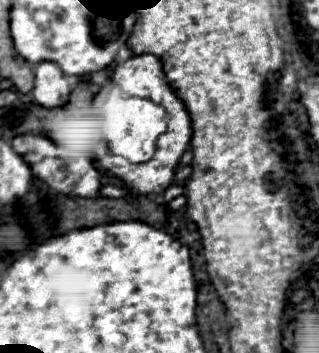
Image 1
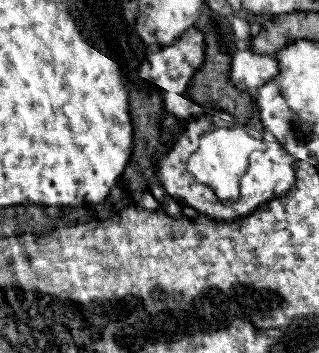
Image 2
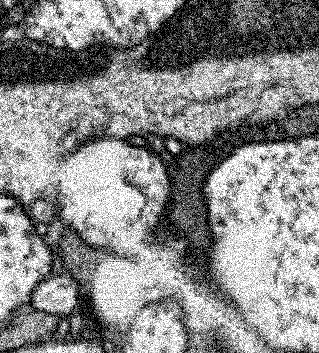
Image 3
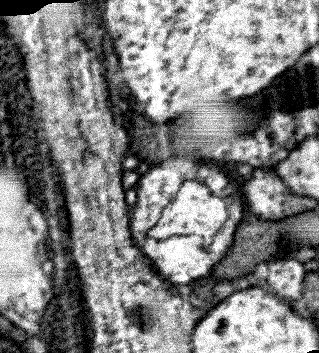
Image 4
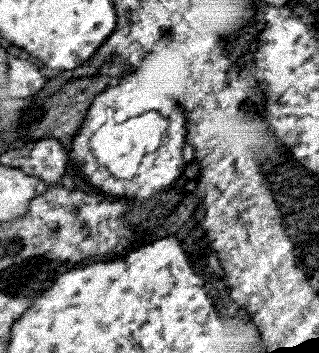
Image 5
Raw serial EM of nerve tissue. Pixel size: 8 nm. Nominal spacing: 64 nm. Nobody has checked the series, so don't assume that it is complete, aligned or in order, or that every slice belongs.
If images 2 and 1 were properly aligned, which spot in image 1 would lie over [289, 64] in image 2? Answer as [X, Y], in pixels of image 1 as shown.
[40, 43]

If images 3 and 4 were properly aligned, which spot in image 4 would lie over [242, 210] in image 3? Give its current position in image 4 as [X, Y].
[188, 84]

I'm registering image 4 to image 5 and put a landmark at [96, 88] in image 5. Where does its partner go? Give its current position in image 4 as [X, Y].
[217, 269]

